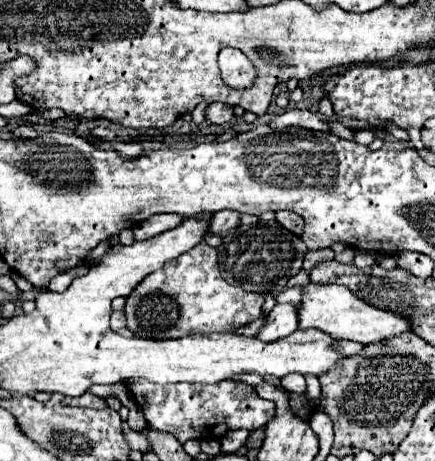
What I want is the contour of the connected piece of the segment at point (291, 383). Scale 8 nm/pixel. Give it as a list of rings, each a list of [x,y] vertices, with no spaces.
[[[291,373],[291,375],[285,375],[281,379],[281,387],[289,393],[297,393],[297,395],[303,395],[305,393],[305,377],[299,375],[299,373]]]

